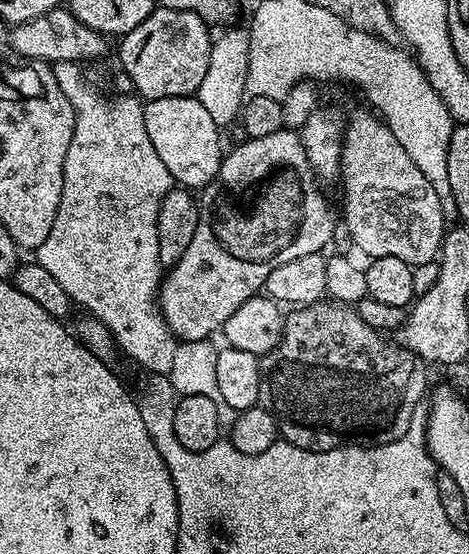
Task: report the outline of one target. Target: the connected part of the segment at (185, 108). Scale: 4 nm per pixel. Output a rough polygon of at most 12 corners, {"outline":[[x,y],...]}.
{"outline":[[195,96],[144,103],[145,130],[172,179],[202,190],[225,155]]}

